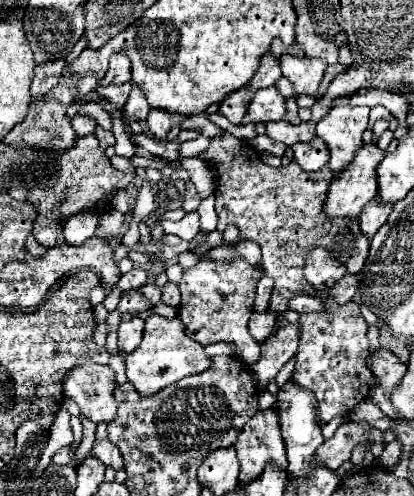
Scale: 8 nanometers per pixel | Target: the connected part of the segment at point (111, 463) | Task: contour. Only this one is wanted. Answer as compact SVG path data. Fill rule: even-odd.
M100 423L96 427L96 441L92 447L92 455L96 455L106 467L122 469L122 455L118 451L118 447L106 437L106 425L104 423Z

